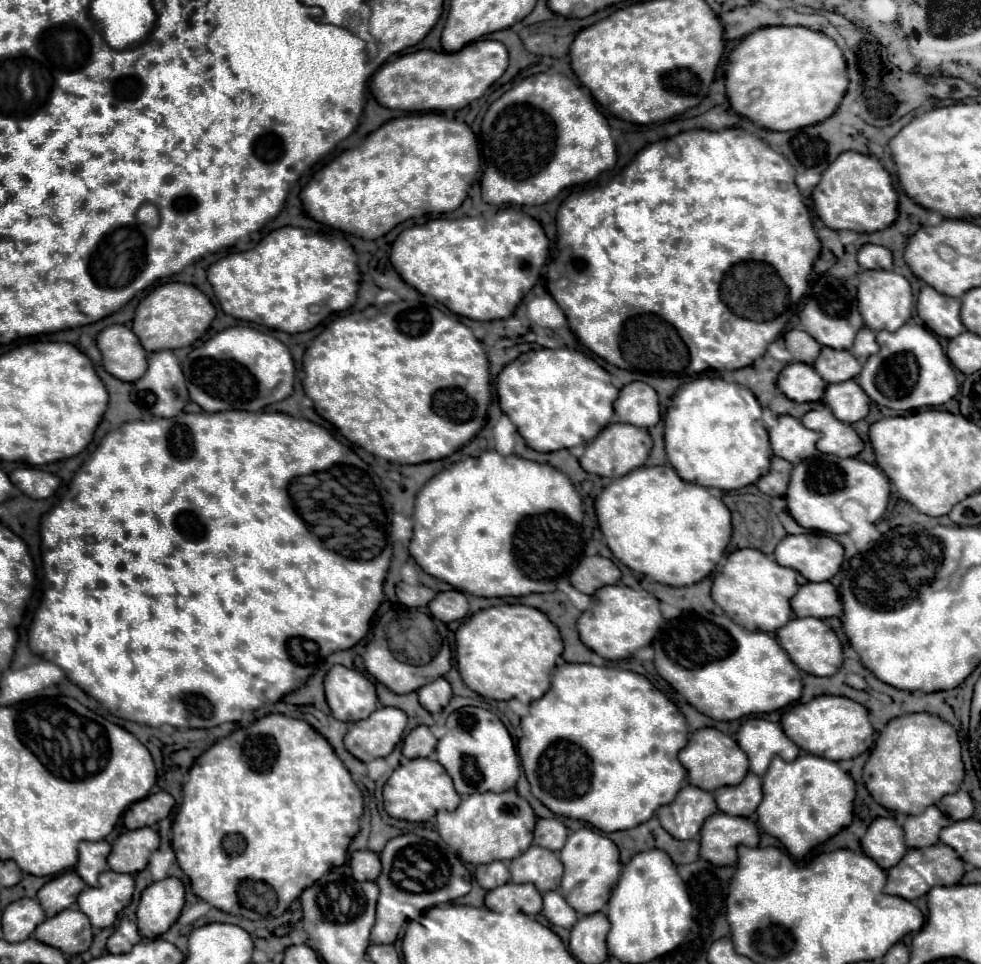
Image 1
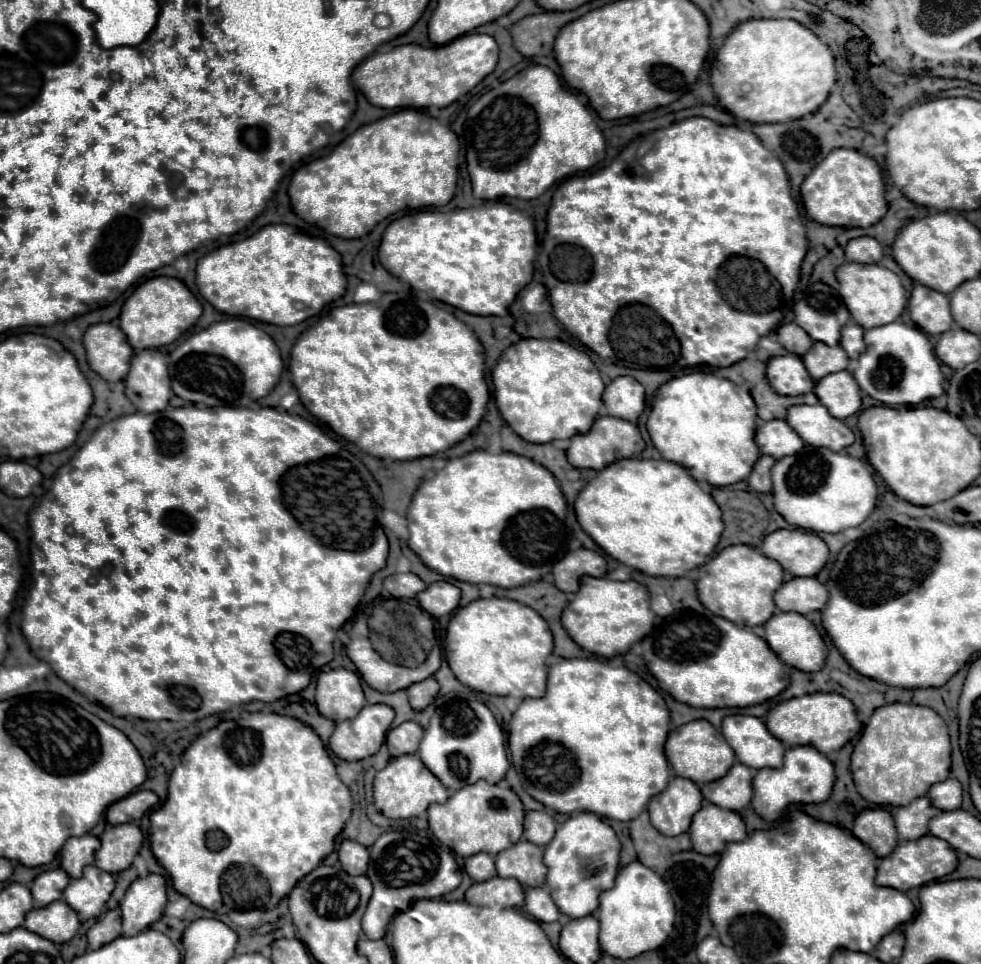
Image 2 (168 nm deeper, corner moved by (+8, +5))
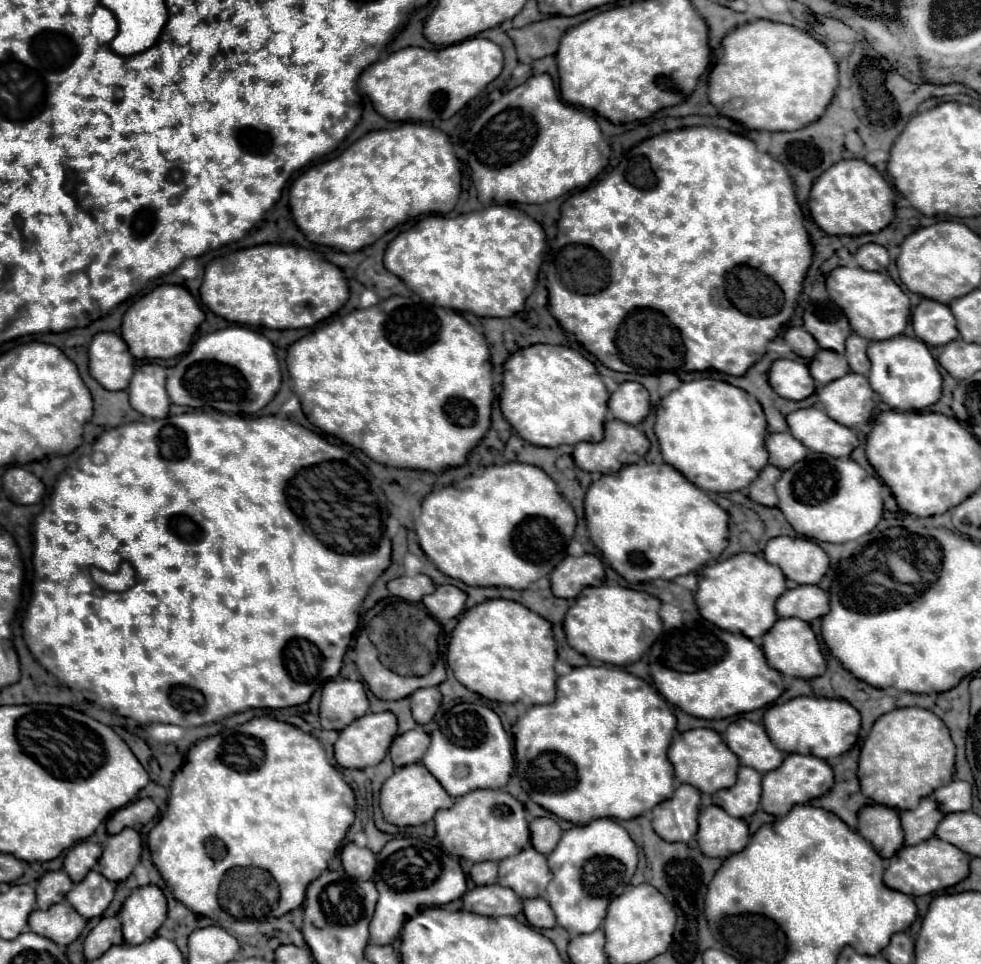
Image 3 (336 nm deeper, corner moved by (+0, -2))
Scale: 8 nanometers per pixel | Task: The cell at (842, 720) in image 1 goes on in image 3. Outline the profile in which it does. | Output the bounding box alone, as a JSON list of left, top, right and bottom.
[764,697,860,759]

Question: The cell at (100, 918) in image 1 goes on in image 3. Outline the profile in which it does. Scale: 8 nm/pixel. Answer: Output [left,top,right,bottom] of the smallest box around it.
[66,871,114,919]

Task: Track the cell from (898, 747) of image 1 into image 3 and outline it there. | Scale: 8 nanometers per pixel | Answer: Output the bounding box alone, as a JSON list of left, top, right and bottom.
[858,707,954,809]

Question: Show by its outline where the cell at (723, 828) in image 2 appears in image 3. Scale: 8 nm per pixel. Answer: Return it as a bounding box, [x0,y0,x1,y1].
[698,805,748,857]

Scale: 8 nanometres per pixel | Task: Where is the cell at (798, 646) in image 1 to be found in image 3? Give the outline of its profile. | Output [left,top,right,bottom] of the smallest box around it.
[762,619,826,679]

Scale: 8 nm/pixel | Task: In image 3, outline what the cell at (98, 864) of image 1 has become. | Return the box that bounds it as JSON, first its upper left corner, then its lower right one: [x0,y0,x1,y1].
[64,841,102,883]

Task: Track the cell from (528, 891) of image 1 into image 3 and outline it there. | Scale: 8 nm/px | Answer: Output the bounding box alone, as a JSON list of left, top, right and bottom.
[462,885,522,917]

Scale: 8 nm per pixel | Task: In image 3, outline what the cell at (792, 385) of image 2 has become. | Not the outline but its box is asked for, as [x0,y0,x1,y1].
[768,359,814,401]

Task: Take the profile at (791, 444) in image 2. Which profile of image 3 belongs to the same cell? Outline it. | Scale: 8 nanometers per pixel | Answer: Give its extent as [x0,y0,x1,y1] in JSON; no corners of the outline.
[766,433,808,471]

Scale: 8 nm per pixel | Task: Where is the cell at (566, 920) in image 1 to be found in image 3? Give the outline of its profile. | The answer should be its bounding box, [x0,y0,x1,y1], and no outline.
[524,899,556,929]

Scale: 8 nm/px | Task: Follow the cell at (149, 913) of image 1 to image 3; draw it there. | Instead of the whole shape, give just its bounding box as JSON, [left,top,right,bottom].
[120,885,166,945]

